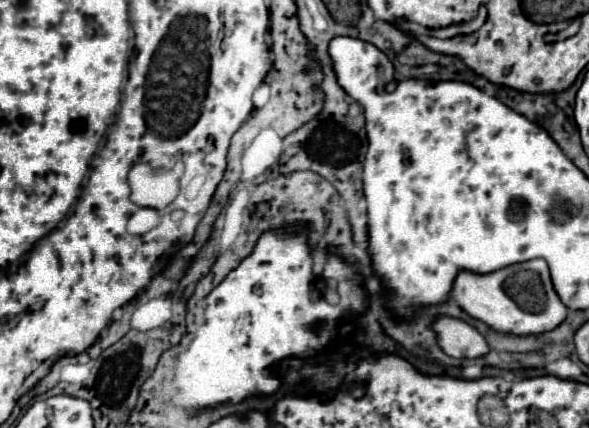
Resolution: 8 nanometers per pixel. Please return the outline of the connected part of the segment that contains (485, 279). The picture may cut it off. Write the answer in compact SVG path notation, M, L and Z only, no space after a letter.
M532 259L518 265L504 267L488 275L462 271L456 277L452 299L474 319L486 323L494 331L510 335L540 335L556 329L568 315L566 305L556 295L548 265L544 259Z

